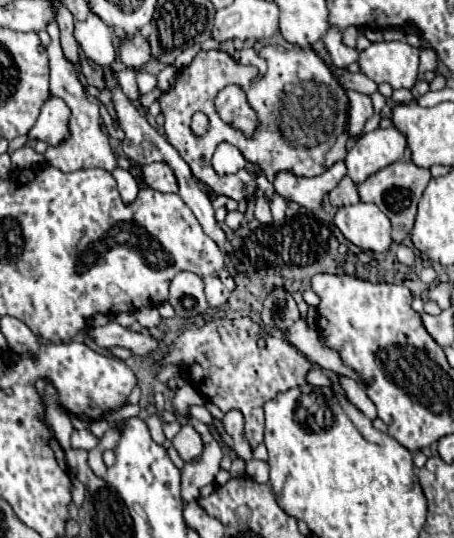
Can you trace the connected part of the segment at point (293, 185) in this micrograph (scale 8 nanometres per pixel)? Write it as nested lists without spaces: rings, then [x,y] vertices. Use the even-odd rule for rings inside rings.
[[[336,163],[316,177],[298,177],[292,173],[278,173],[274,179],[274,189],[284,201],[294,201],[308,211],[322,207],[322,199],[342,181],[346,175],[346,165]]]

